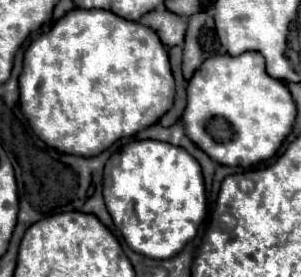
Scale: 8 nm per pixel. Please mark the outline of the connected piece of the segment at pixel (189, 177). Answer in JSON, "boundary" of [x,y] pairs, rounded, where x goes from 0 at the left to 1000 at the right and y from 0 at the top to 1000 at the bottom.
{"boundary":[[[429,509],[395,574],[349,596],[342,711],[422,884],[502,935],[588,921],[681,783],[681,661],[648,567],[542,509]]]}

